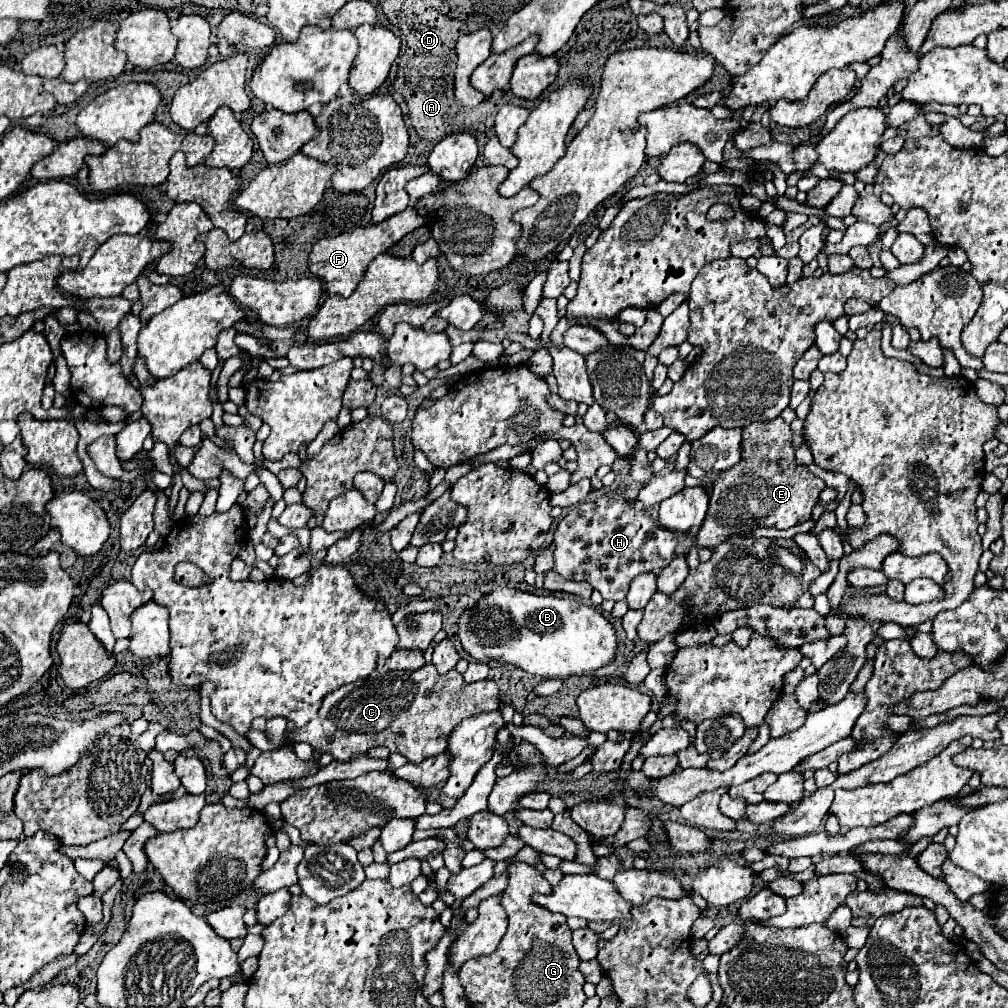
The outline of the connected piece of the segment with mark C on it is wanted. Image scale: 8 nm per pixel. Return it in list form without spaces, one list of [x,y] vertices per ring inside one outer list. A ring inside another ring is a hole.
[[[432,663],[418,671],[390,671],[384,675],[374,671],[368,679],[332,691],[324,699],[316,719],[294,733],[286,731],[284,739],[290,743],[310,743],[320,753],[332,753],[338,761],[386,745],[392,753],[400,753],[412,763],[422,763],[426,757],[446,749],[448,735],[460,721],[498,707],[500,699],[494,681],[484,679],[468,685],[456,669],[444,677],[436,673]]]

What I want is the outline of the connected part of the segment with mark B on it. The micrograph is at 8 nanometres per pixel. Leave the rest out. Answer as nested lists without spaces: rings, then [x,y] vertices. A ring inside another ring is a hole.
[[[496,587],[458,617],[458,637],[476,661],[496,659],[540,677],[570,677],[596,671],[616,655],[616,631],[606,617],[572,597],[540,597]]]

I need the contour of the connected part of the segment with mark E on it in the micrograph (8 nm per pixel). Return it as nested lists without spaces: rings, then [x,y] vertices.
[[[782,417],[746,425],[742,429],[742,461],[726,469],[712,485],[708,515],[698,529],[696,545],[714,549],[742,531],[756,527],[788,529],[808,521],[826,483],[814,477],[808,467],[798,465],[794,451],[792,429]]]

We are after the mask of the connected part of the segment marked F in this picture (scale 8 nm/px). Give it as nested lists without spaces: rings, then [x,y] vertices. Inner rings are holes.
[[[408,207],[404,213],[396,213],[396,215],[392,215],[390,219],[386,219],[386,221],[382,221],[378,225],[358,227],[352,233],[342,233],[338,237],[324,237],[324,239],[316,241],[314,247],[312,247],[310,271],[312,271],[312,275],[316,275],[318,279],[324,281],[326,295],[350,297],[354,293],[354,289],[358,287],[360,279],[364,277],[364,271],[366,271],[368,263],[376,255],[386,253],[392,245],[396,245],[410,231],[418,229],[424,221],[426,221],[426,217],[420,217],[414,211],[414,207]]]

